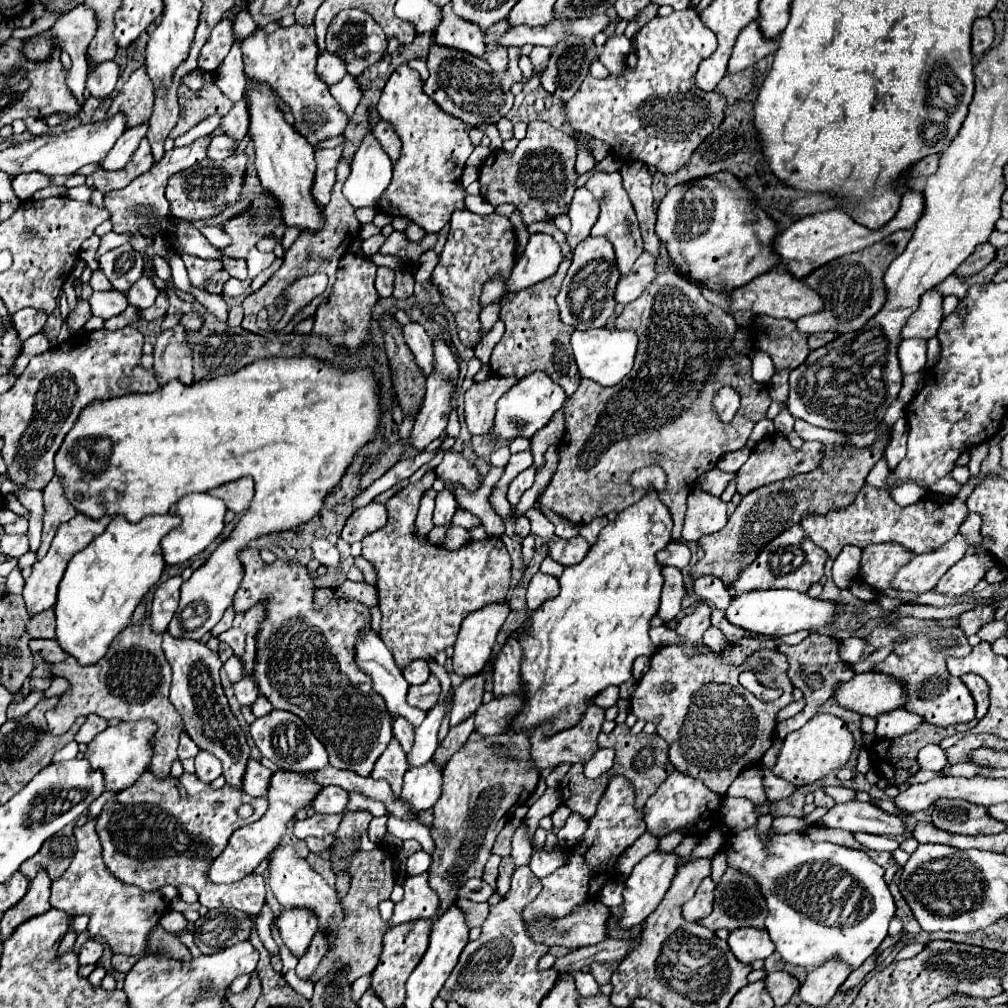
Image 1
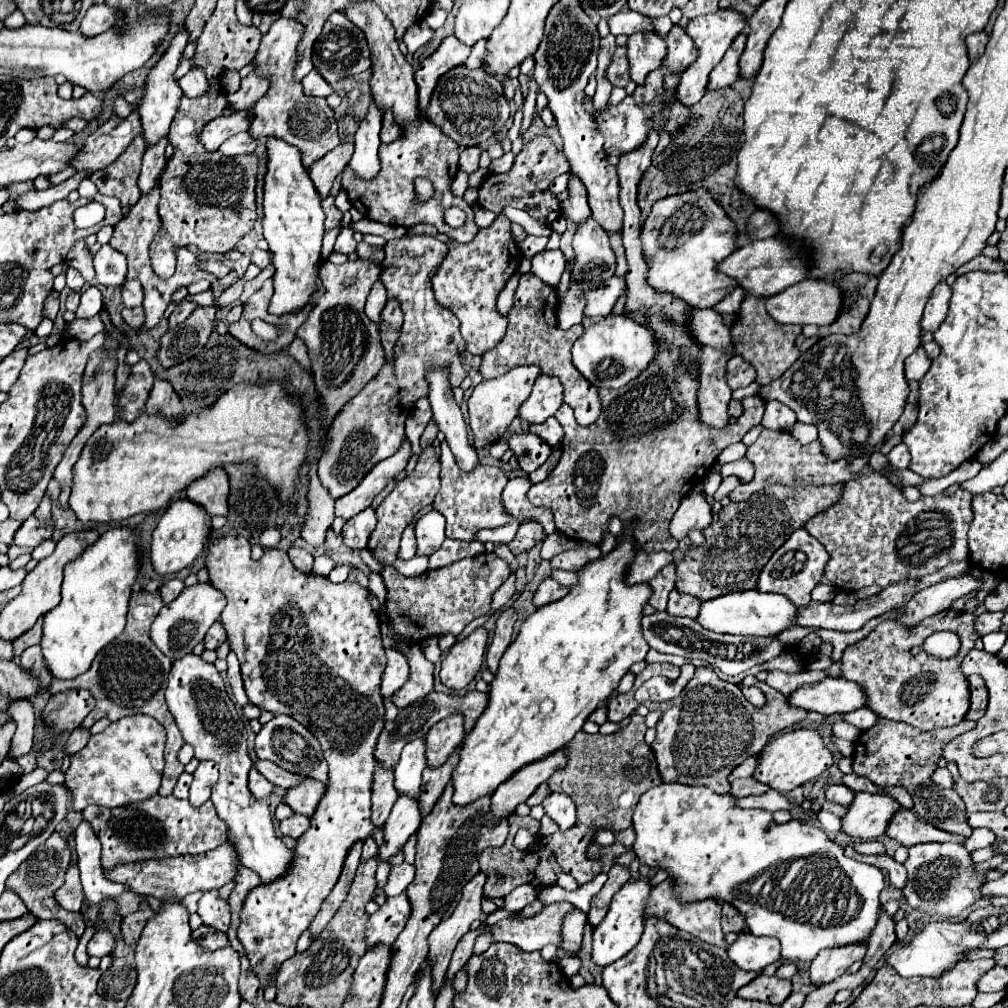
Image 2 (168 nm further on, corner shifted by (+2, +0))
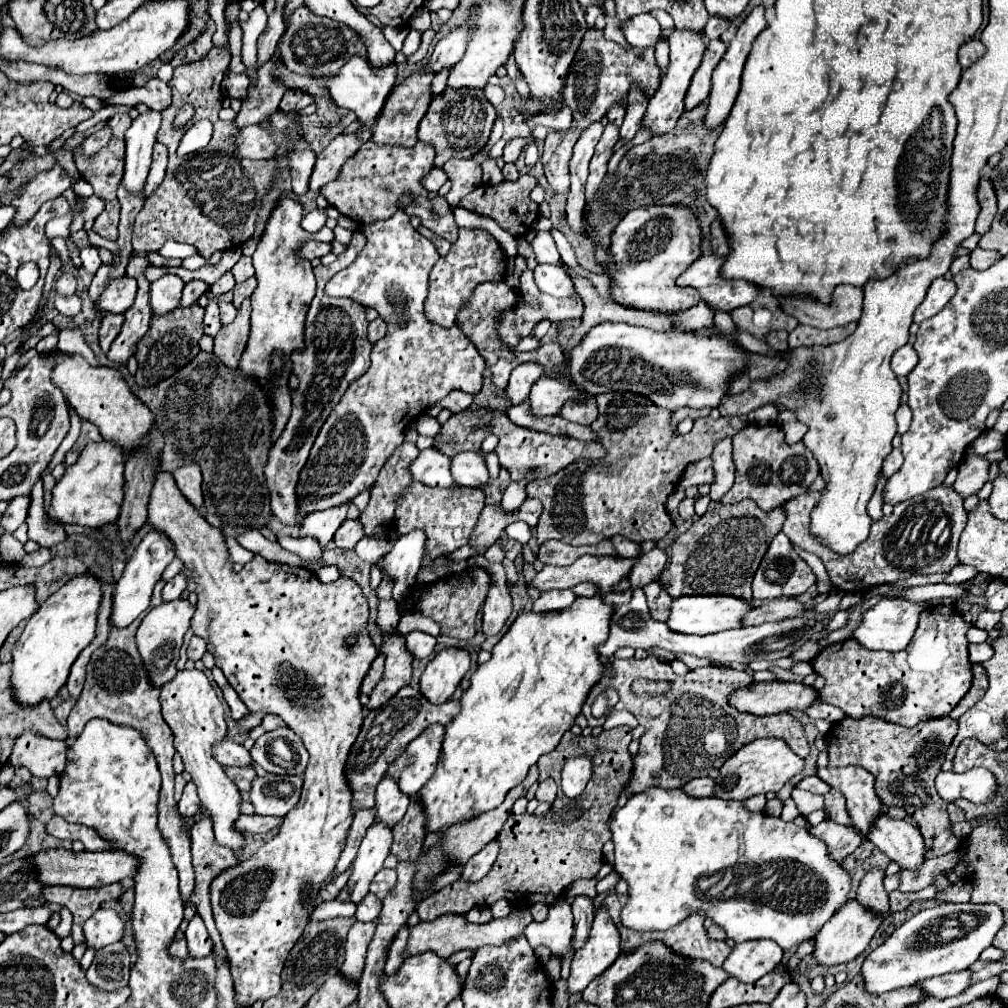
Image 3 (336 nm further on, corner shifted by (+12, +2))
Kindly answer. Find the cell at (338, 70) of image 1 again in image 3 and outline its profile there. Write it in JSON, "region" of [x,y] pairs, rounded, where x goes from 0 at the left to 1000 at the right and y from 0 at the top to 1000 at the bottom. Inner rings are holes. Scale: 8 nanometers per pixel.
{"region":[[[285,90],[281,94],[281,98],[279,98],[279,106],[277,108],[285,110],[285,112],[287,110],[299,110],[309,102],[311,102],[311,96],[305,96],[305,92],[301,92],[301,90]]]}

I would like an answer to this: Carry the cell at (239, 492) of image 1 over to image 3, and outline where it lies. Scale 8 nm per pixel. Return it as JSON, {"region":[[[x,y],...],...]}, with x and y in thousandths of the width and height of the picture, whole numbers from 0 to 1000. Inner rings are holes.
{"region":[[[182,461],[172,467],[172,473],[176,477],[178,487],[184,491],[184,495],[191,503],[201,501],[201,489],[199,489],[199,469],[197,461]]]}

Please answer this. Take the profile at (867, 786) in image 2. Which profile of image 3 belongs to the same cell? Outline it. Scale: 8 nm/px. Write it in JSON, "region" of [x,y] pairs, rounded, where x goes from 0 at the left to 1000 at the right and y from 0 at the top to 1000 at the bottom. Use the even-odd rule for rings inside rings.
{"region":[[[846,759],[830,763],[816,761],[811,763],[811,769],[838,789],[844,814],[856,828],[860,828],[860,822],[864,822],[864,811],[876,805],[872,793],[868,793],[868,773],[856,761]]]}

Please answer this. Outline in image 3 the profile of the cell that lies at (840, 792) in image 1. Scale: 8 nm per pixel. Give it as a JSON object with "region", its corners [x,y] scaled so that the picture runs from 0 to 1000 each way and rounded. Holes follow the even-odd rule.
{"region":[[[816,814],[809,820],[805,820],[803,824],[811,832],[818,834],[822,850],[830,856],[834,856],[842,846],[846,846],[854,838],[854,826],[848,820],[840,822],[832,816],[826,816],[826,814]]]}

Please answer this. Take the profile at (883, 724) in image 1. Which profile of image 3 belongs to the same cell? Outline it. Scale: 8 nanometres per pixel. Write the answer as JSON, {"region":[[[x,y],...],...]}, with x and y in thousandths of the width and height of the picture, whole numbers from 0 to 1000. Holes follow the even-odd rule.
{"region":[[[809,695],[809,699],[803,699],[799,703],[799,709],[803,709],[805,713],[820,713],[820,715],[834,715],[836,713],[836,707],[832,707],[832,703],[820,699],[820,697],[814,697],[814,695]]]}

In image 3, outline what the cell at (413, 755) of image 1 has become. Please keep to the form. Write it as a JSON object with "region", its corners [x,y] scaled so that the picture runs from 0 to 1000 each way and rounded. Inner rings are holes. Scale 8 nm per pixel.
{"region":[[[380,771],[372,787],[372,816],[382,816],[386,822],[390,822],[400,813],[404,801],[406,791],[392,783],[392,775],[388,775],[388,771]]]}

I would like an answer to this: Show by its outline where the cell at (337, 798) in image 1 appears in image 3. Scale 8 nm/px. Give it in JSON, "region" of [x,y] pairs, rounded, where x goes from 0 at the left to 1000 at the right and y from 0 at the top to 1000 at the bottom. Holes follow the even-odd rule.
{"region":[[[269,769],[253,771],[247,785],[247,795],[253,801],[253,809],[283,811],[289,805],[299,789],[299,771],[295,769]]]}

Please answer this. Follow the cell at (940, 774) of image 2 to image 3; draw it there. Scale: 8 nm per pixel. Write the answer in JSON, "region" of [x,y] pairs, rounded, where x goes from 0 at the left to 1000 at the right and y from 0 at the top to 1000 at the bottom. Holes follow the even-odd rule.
{"region":[[[967,761],[957,767],[934,765],[928,773],[928,781],[932,791],[939,797],[945,797],[953,791],[965,797],[979,798],[987,791],[989,775],[979,763]]]}

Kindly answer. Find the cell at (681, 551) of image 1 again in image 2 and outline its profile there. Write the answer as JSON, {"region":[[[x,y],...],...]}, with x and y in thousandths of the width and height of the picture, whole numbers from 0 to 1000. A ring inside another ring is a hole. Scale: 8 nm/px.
{"region":[[[634,547],[632,555],[628,557],[628,563],[624,563],[624,578],[646,576],[664,559],[668,559],[668,549],[664,547],[652,547],[652,549]]]}

